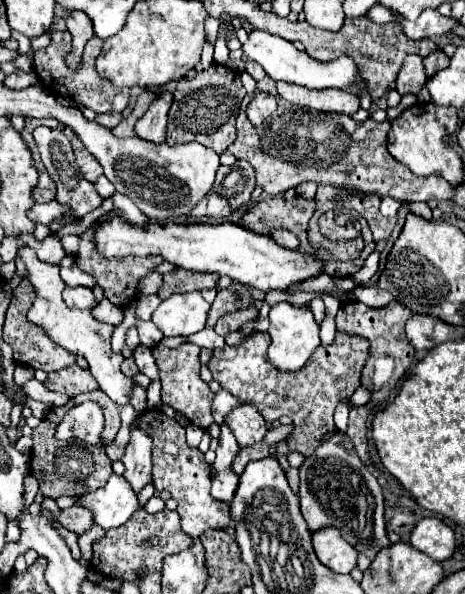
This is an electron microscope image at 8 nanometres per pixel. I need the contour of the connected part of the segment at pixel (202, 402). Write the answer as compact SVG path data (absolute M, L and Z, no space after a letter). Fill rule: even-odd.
M184 342L178 348L166 348L164 344L156 344L152 348L152 356L156 360L156 366L160 370L160 384L162 384L162 400L176 412L184 414L192 424L200 428L208 428L214 418L212 418L212 398L214 394L210 392L208 384L200 378L200 348L192 342Z

